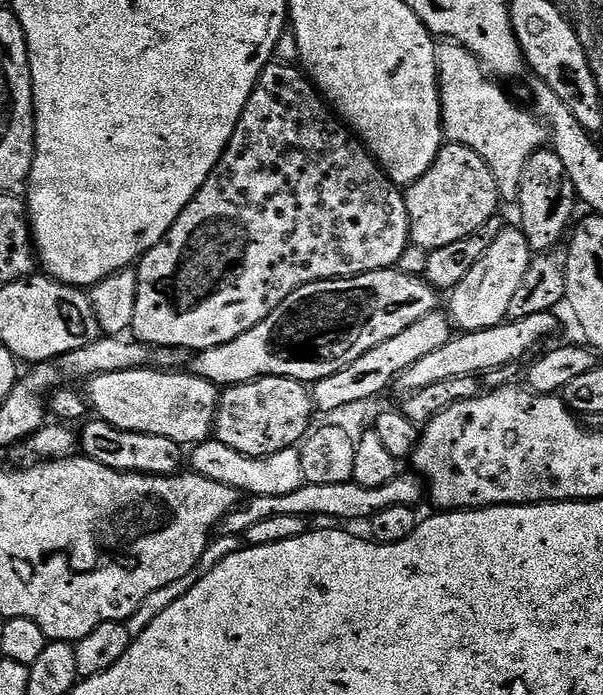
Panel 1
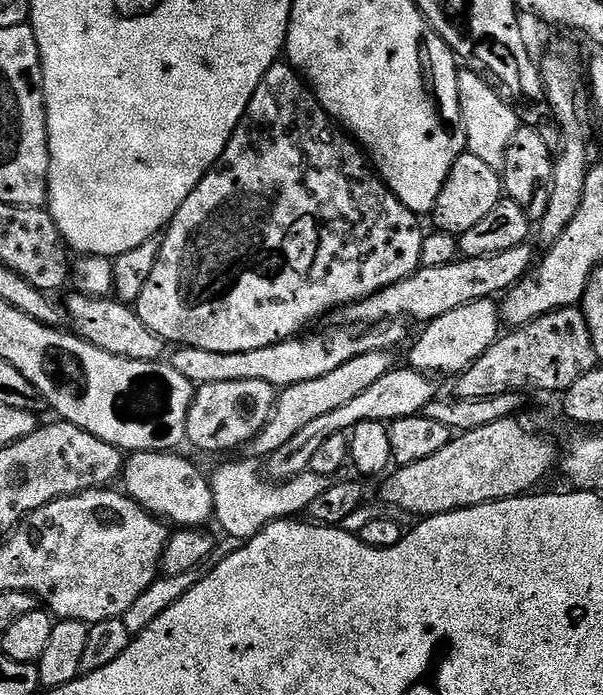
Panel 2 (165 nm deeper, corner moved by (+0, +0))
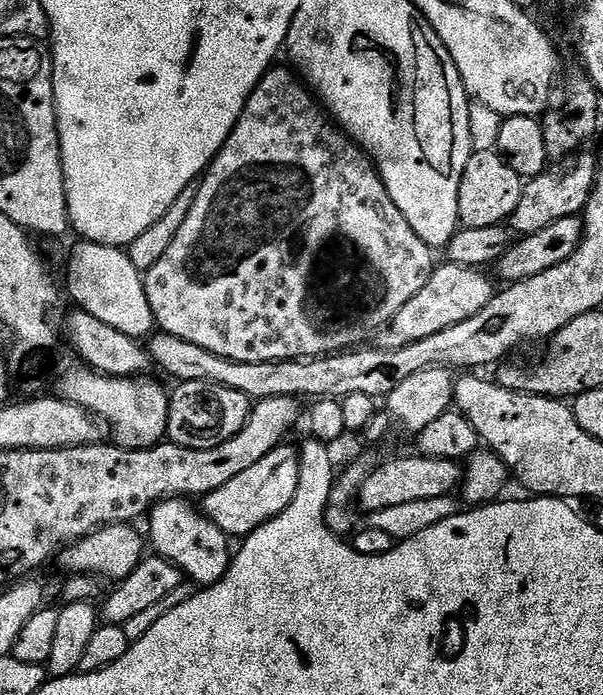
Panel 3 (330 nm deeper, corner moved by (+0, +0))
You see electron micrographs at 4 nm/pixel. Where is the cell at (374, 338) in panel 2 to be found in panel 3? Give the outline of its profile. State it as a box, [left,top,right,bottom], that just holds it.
[375,262,497,350]

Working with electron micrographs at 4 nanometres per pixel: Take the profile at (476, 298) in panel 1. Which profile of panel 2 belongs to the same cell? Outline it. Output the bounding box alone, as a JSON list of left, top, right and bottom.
[407,299,502,378]

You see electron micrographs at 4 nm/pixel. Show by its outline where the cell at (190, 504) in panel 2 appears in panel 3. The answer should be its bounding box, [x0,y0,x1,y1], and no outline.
[146,498,234,585]

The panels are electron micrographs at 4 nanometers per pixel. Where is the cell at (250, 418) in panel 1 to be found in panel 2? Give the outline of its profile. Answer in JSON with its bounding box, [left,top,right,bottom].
[186,382,278,452]

